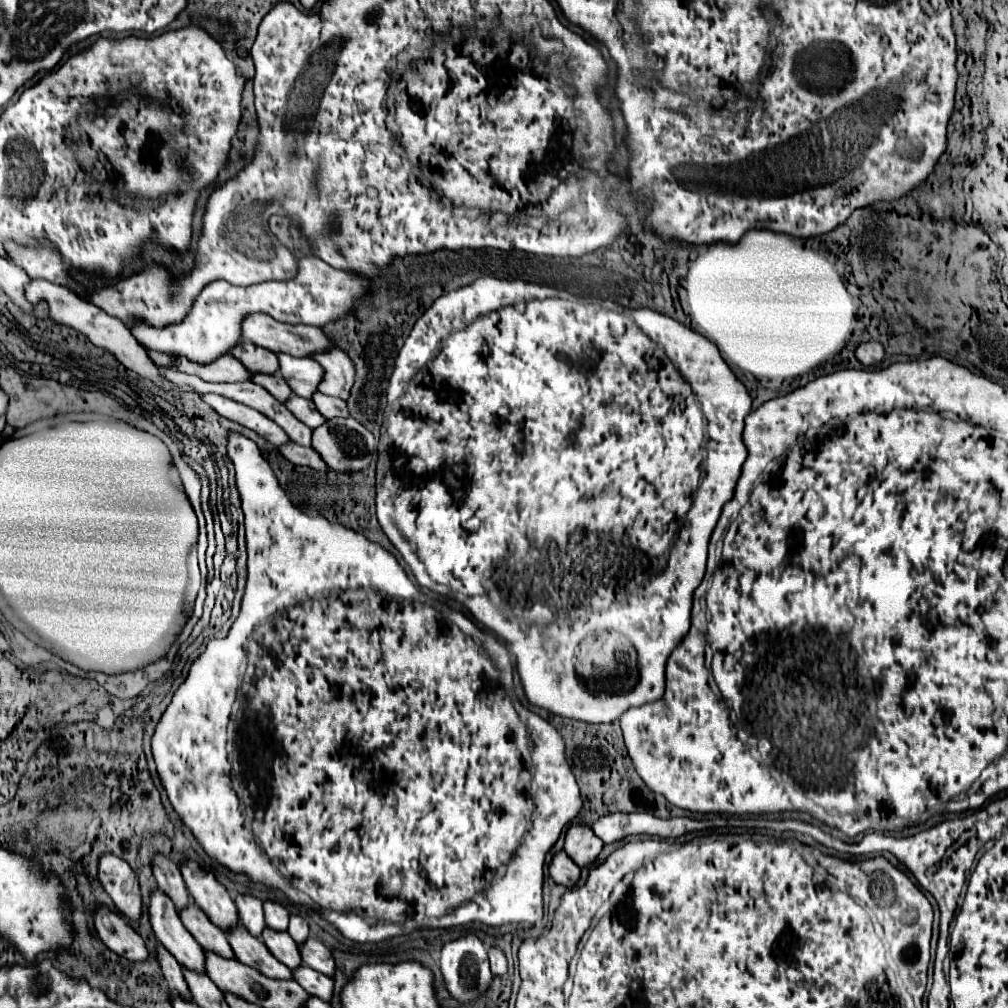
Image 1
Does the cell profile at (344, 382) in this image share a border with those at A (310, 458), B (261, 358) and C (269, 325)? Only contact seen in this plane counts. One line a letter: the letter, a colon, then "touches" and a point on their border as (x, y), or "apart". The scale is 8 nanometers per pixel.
A: apart
B: apart
C: touches (322, 350)

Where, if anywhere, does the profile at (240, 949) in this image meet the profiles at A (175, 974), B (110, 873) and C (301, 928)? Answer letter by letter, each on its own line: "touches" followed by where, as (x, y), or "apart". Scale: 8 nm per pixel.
A: apart
B: apart
C: apart

